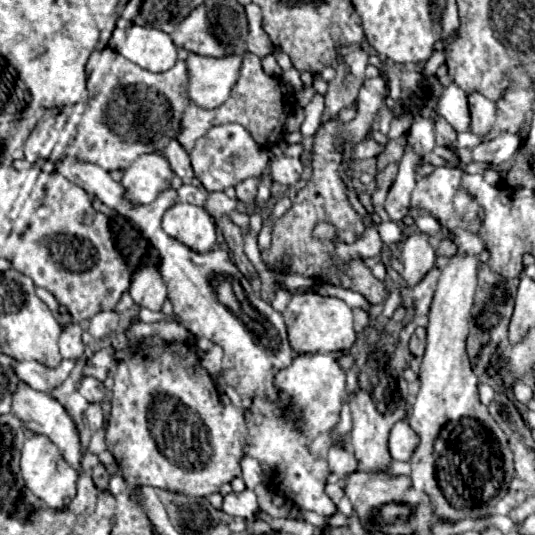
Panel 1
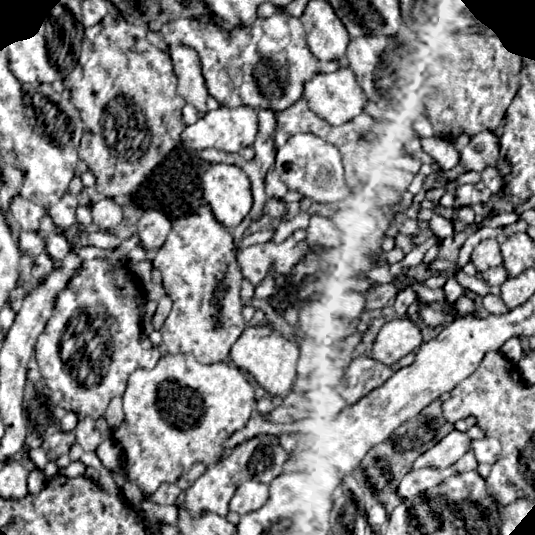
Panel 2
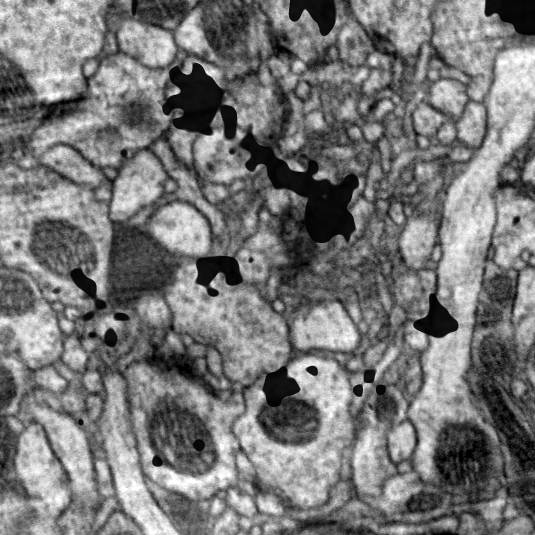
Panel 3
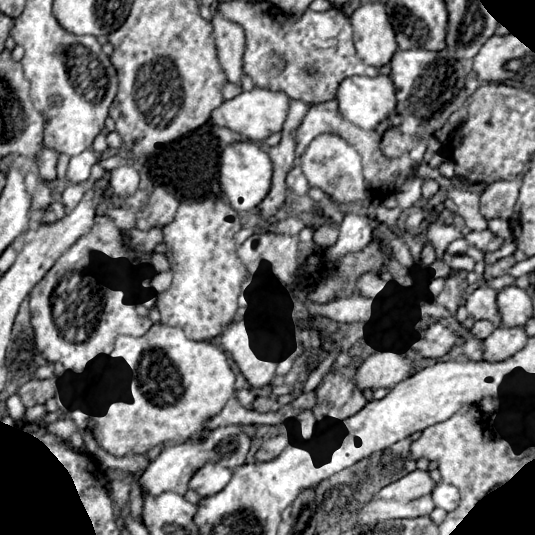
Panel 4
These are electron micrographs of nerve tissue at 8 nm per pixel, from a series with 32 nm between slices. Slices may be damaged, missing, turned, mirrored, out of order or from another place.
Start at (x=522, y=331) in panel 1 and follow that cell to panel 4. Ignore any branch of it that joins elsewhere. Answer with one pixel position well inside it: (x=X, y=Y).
(x=417, y=484)

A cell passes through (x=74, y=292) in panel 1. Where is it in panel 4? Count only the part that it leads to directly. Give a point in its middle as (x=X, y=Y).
(x=171, y=79)

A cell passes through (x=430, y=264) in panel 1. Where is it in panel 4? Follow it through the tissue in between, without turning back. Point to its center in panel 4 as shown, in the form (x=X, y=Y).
(x=386, y=370)

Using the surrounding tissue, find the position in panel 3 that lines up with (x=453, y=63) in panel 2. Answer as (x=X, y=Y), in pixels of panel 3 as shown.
(x=276, y=0)

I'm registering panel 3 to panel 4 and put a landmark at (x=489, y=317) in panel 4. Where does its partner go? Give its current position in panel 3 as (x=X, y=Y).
(x=441, y=121)

